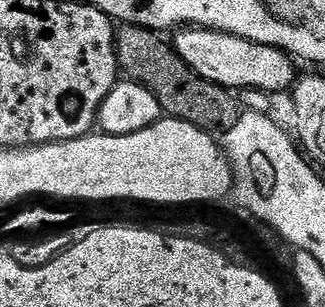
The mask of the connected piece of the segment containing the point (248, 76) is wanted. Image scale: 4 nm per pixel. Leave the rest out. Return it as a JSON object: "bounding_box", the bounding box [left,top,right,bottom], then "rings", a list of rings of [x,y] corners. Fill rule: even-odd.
{"bounding_box":[171,26,294,96],"rings":[[[200,26],[178,29],[173,36],[171,45],[174,52],[196,74],[203,76],[203,80],[222,86],[224,90],[238,92],[243,89],[261,89],[277,96],[280,90],[288,91],[294,85],[294,59],[279,48],[243,40],[243,36],[231,36],[227,32],[202,30]]]}

